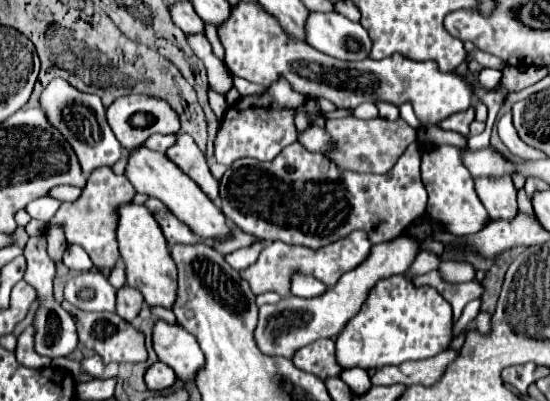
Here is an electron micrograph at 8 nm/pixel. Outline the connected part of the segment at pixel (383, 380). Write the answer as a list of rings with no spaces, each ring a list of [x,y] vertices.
[[[441,351],[433,359],[421,359],[417,363],[403,363],[401,367],[381,367],[373,377],[373,385],[431,385],[441,379],[449,361],[457,357],[457,351]]]

